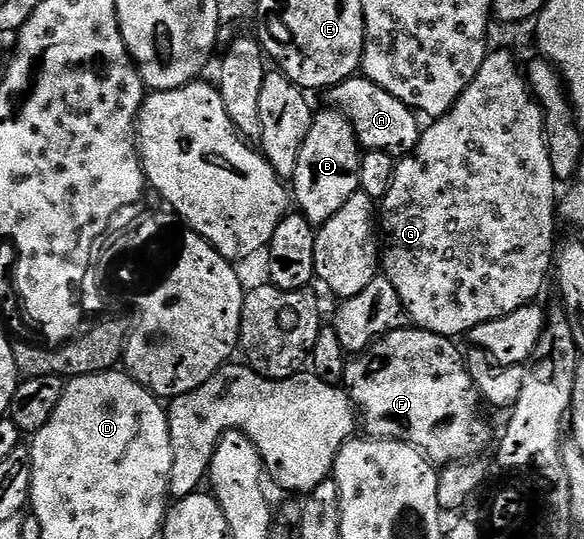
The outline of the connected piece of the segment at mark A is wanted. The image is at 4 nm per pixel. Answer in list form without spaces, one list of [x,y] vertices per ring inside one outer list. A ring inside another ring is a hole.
[[[363,74],[351,76],[349,80],[327,89],[326,96],[332,103],[329,105],[342,113],[354,126],[361,149],[370,152],[382,150],[397,158],[416,151],[422,131],[421,117],[402,102],[398,102],[394,94],[386,94],[382,86],[367,80]]]

